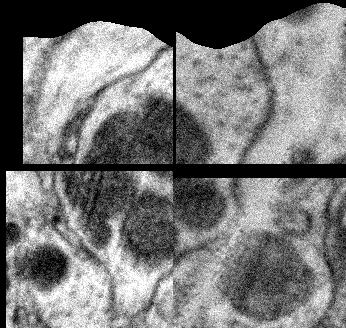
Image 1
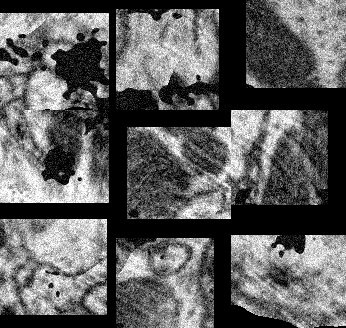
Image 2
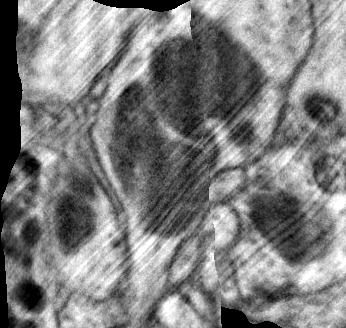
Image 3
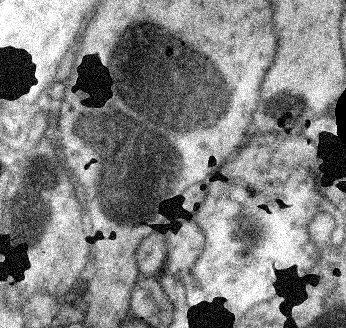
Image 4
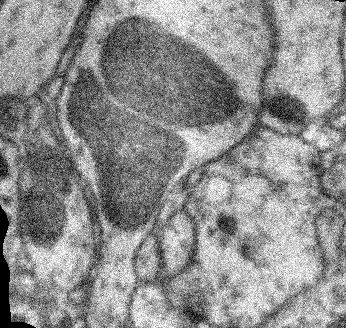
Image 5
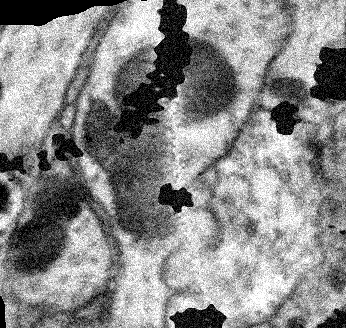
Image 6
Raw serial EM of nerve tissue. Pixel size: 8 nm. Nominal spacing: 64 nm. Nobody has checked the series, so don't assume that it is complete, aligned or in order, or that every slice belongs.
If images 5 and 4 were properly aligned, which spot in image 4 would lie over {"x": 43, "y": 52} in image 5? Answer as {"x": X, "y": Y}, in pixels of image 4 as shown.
{"x": 42, "y": 54}

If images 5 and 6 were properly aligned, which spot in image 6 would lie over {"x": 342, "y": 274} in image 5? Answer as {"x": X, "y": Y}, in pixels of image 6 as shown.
{"x": 345, "y": 259}

